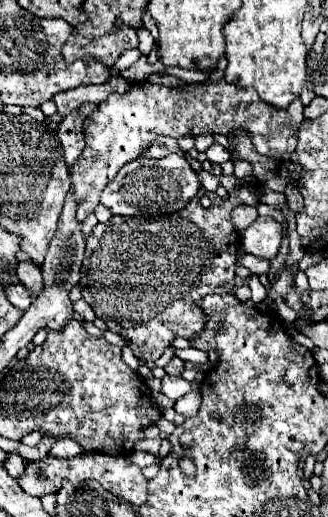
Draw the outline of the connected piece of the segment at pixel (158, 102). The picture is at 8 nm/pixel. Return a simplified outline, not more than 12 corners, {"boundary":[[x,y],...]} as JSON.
{"boundary":[[220,80],[134,82],[84,120],[70,182],[84,222],[156,136],[244,128],[290,160],[304,106]]}

